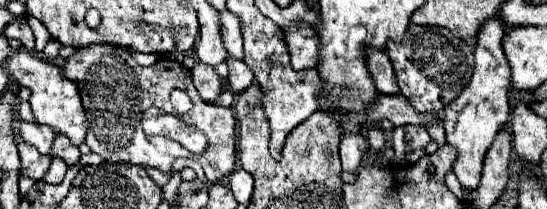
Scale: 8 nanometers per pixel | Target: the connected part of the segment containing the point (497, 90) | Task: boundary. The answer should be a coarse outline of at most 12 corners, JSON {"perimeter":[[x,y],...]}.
{"perimeter":[[497,16],[477,36],[473,78],[443,110],[453,172],[471,192],[509,120]]}

